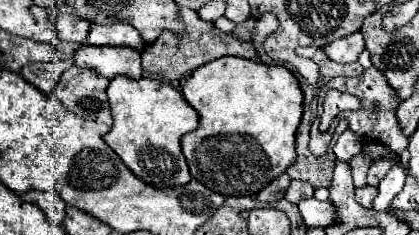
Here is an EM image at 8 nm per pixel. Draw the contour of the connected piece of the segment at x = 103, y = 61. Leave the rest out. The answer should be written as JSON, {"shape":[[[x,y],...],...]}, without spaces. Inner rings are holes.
{"shape":[[[82,45],[74,53],[74,65],[86,67],[114,79],[116,75],[128,75],[132,79],[142,77],[140,51],[134,47],[114,47],[114,45]]]}

